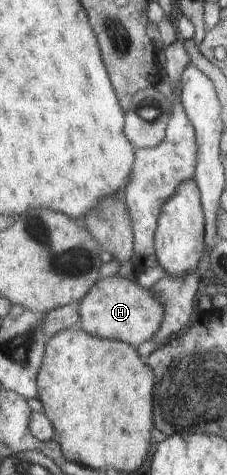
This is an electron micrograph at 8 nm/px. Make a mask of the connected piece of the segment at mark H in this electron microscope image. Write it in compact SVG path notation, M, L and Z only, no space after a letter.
M119 275L102 278L90 288L89 293L79 304L79 329L84 333L104 338L126 342L135 348L144 341L153 339L161 327L165 312L148 288L142 288L137 281L131 281Z

